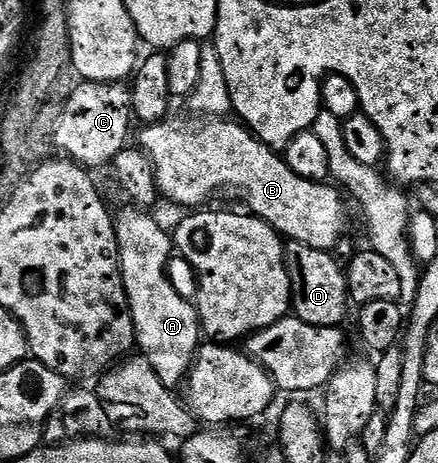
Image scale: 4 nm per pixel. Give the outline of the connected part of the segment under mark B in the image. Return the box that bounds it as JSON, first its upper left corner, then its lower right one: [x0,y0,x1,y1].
[139,116,349,251]

